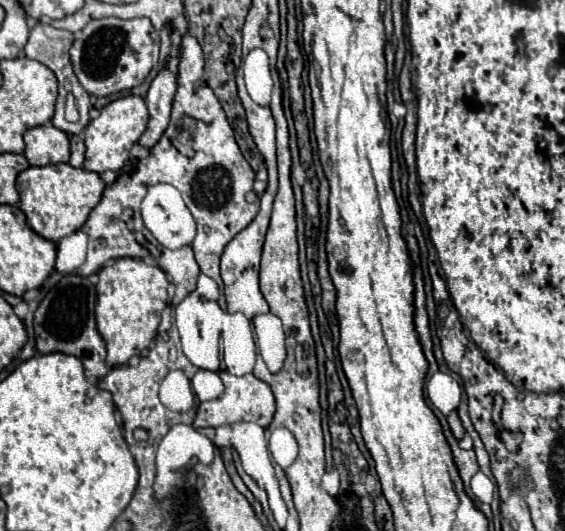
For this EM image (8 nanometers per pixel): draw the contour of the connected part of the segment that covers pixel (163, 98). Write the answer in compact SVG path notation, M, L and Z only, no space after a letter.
M165 67L153 79L149 93L145 97L145 103L149 109L149 125L147 125L147 131L139 137L139 141L137 141L139 145L151 149L161 139L161 135L169 123L175 91L177 91L177 73L173 73Z

